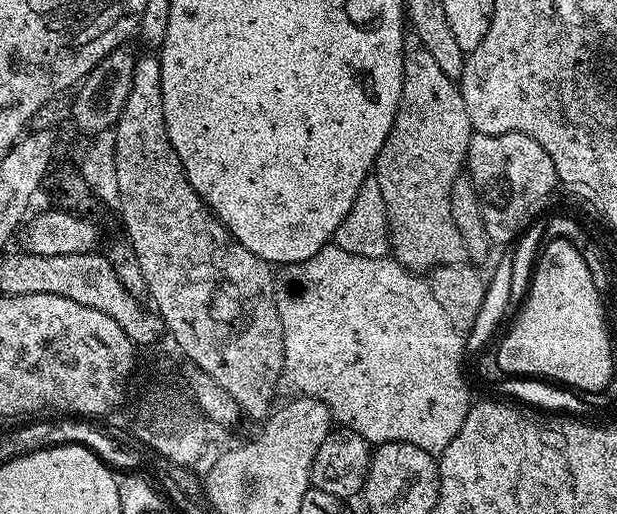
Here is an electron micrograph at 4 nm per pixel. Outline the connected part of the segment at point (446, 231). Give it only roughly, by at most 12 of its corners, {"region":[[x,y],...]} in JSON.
{"region":[[407,40],[372,173],[389,252],[467,264],[450,192],[471,136],[459,82]]}

